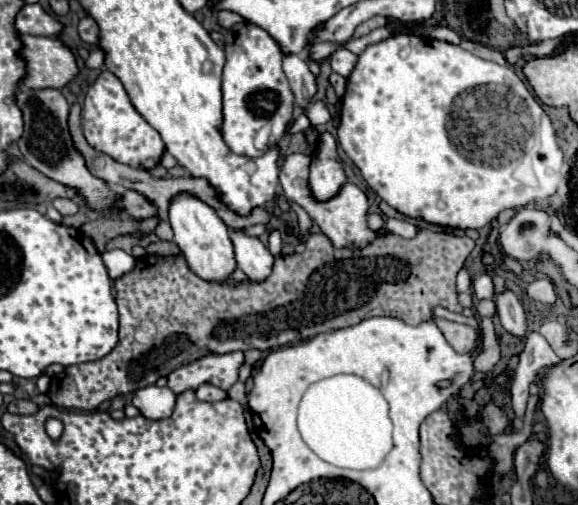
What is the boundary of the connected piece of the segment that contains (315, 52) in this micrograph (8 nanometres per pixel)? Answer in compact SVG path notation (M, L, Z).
M312 43L310 45L310 59L314 61L324 61L330 53L334 53L340 45L334 45L334 43Z

